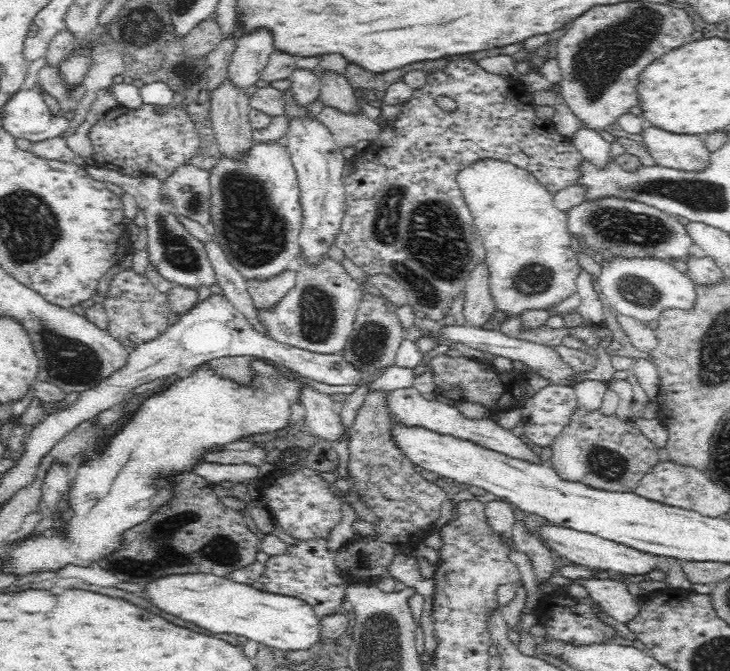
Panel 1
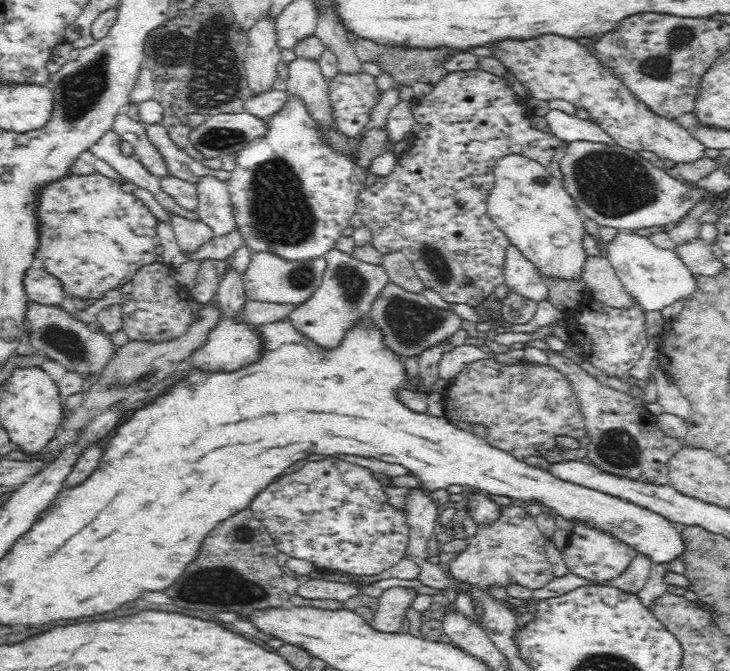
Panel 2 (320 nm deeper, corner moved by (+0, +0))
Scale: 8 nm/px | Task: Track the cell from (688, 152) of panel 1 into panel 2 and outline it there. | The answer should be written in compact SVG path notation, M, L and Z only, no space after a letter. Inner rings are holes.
M540 36L526 42L504 40L502 44L496 44L492 52L494 58L498 58L516 81L530 92L530 97L544 101L562 99L586 109L593 122L622 148L636 152L649 150L674 164L690 164L704 158L705 146L690 130L643 106L609 70L598 64L586 46L582 48L574 40L560 36Z

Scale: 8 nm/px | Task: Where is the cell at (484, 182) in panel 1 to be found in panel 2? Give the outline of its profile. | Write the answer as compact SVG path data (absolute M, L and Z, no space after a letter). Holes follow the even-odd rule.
M522 155L495 160L493 181L485 198L485 213L508 242L547 280L580 281L587 259L582 248L584 217L566 192L563 179L550 176L540 163Z

